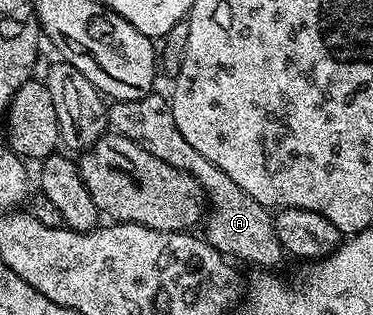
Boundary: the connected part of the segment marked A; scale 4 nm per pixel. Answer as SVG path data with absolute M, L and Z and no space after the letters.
M152 94L112 103L107 110L107 122L118 135L137 142L137 146L149 150L149 154L161 158L161 162L169 162L169 166L187 172L201 185L209 205L205 216L205 239L208 244L228 258L256 264L256 269L278 269L278 264L285 260L285 253L275 233L272 213L261 202L245 194L245 190L241 190L241 186L237 186L237 182L221 170L221 166L213 166L205 154L197 154L197 150L181 138L181 130L177 130L177 122L173 122L171 102L166 95Z

